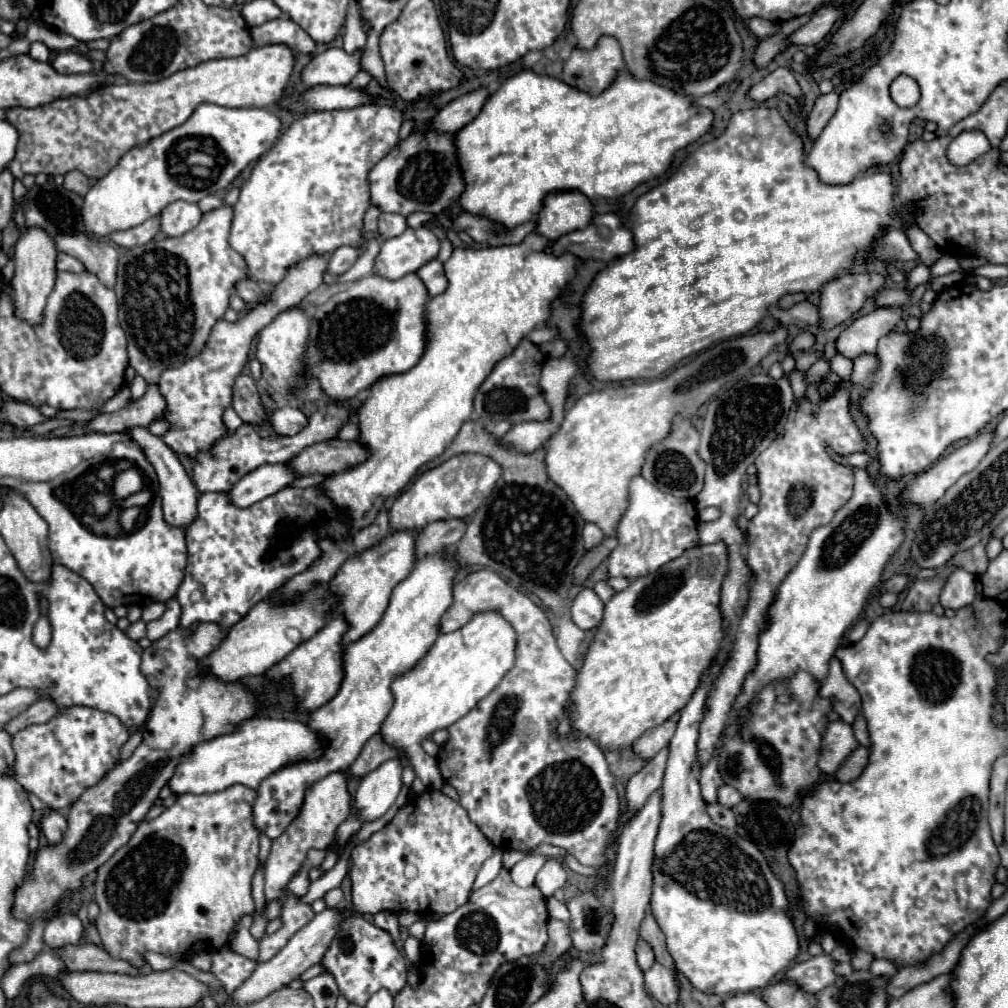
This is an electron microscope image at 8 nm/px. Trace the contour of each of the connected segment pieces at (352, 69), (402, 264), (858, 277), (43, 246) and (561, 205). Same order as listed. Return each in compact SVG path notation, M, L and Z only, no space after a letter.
M327 49L315 55L301 71L301 83L305 89L317 85L347 85L359 71L361 51L347 55L343 49Z
M407 227L401 235L383 239L375 257L375 273L385 279L399 279L417 271L439 253L439 239L425 227Z
M843 273L825 283L819 293L819 323L833 329L855 315L867 297L883 289L883 275L877 273Z
M33 227L33 231L27 229L15 245L15 253L13 253L15 275L11 279L13 307L15 307L15 317L19 321L29 323L31 327L37 327L43 323L47 297L51 295L51 291L55 287L55 277L57 277L55 257L57 257L57 249L53 247L53 241L49 239L49 235L45 235L45 231L37 229L37 227Z
M555 191L543 201L543 209L537 215L535 233L553 241L565 233L577 231L577 227L585 227L591 217L591 201L583 193Z

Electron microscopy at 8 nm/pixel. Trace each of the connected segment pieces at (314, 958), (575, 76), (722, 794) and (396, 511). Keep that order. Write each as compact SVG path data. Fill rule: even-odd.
M325 909L323 913L315 915L311 923L307 923L301 931L297 931L289 943L269 961L265 963L259 963L257 969L253 971L253 975L233 993L233 1001L237 1005L243 1005L243 1003L251 1003L251 1001L257 1001L257 999L263 999L267 997L269 993L289 985L293 979L297 979L303 971L307 971L311 965L317 965L321 961L321 955L325 955L333 935L337 933L337 927L341 923L341 915L337 913L337 909Z
M601 37L595 49L573 49L563 65L561 81L589 95L603 93L625 69L621 47L613 37Z
M723 785L719 787L719 803L725 807L733 807L741 801L741 793L733 785Z
M465 453L451 457L449 461L437 465L435 469L419 475L411 489L401 493L389 509L391 533L395 531L419 531L433 521L449 521L449 519L469 519L481 503L491 495L497 479L501 477L501 467L485 457L475 453Z

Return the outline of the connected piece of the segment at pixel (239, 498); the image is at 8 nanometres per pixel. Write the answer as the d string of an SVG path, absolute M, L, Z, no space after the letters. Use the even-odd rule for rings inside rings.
M261 465L241 477L227 495L235 507L243 509L285 489L293 479L297 479L297 475L293 475L287 465Z

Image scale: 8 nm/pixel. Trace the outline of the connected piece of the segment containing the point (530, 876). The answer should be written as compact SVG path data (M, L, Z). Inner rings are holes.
M537 853L527 855L525 859L521 859L521 861L509 871L509 873L511 873L511 879L513 879L515 885L519 885L519 887L529 887L529 885L533 885L535 875L537 875L537 871L543 867L545 861L547 861L545 855L537 855Z

